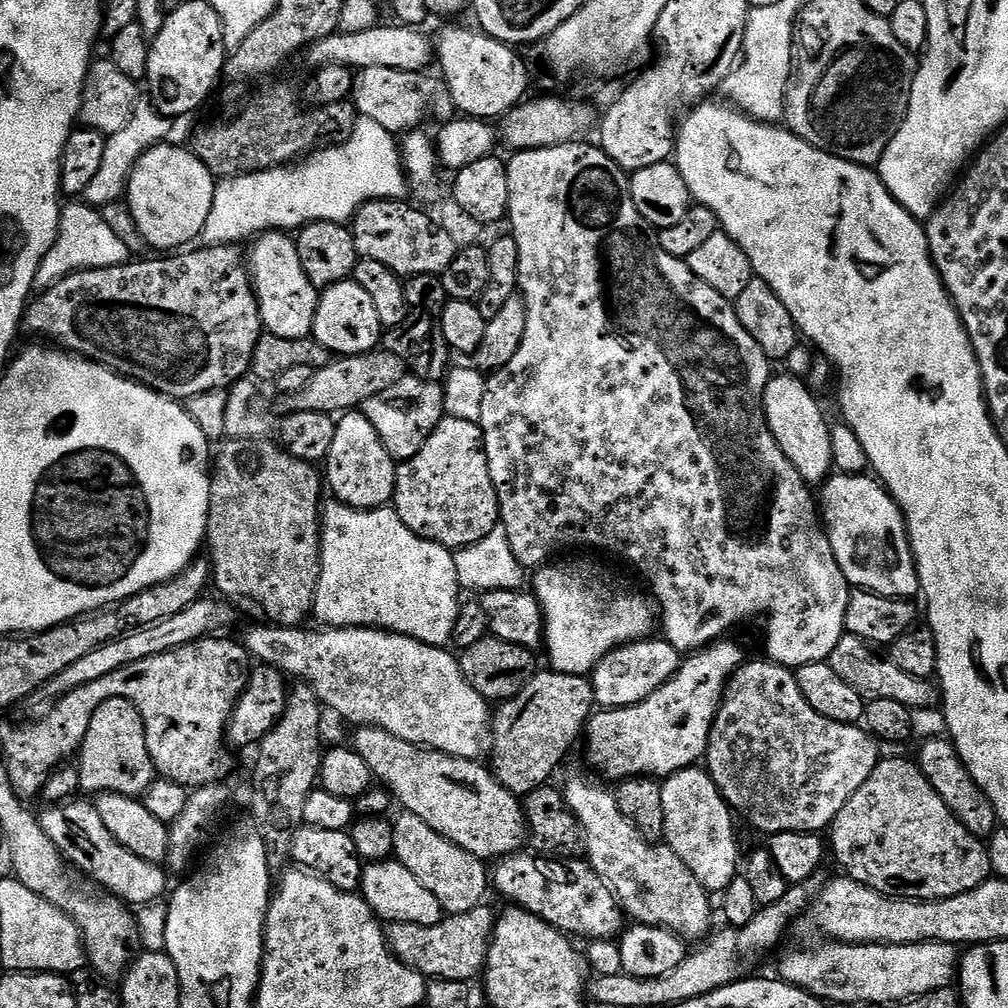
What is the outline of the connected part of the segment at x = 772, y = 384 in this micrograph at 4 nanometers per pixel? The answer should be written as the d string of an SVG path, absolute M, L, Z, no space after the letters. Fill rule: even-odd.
M773 375L764 391L764 416L768 419L768 429L774 434L782 454L802 474L809 486L823 485L833 471L830 434L832 428L820 413L820 404L812 397L812 392L796 376Z

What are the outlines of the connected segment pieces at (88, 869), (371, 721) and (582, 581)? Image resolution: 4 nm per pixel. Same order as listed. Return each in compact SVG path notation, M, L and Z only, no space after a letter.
M67 802L59 806L45 807L45 812L41 811L38 816L42 830L46 830L50 842L58 846L65 861L105 893L115 896L129 906L150 905L163 901L170 888L169 873L161 865L146 862L146 858L138 858L138 854L130 854L126 846L118 843L114 834L110 834L110 830L102 826L102 818L98 818L95 803L76 803Z
M264 624L238 636L249 657L285 674L300 676L296 678L312 685L325 709L333 708L352 726L384 728L399 740L467 760L476 760L480 747L485 747L490 732L489 701L466 682L459 659L451 656L447 647L423 644L378 628L307 632L304 626Z
M541 566L535 569L530 580L530 588L536 601L544 610L544 640L548 644L548 660L555 671L575 676L588 676L621 644L633 644L635 640L646 640L653 635L652 608L647 599L643 600L636 592L615 592L608 584L600 580L592 580L588 572L579 572L576 568L552 568Z

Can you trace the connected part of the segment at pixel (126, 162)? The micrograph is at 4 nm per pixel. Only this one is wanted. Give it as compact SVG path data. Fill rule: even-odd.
M141 99L134 110L134 118L118 130L118 134L108 137L106 150L102 157L102 166L98 174L87 184L82 200L95 209L105 208L110 202L124 200L128 191L128 179L142 154L150 150L156 144L165 143L169 139L168 131L172 128L173 121L164 116L152 105L151 99Z

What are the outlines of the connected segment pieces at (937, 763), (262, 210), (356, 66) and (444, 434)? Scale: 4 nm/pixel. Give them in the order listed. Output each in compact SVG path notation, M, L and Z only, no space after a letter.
M937 738L925 740L919 747L918 763L922 774L930 782L930 786L934 786L938 798L942 798L942 802L946 802L946 806L952 811L954 818L958 818L958 822L962 822L962 826L966 826L966 830L970 830L970 834L981 838L991 836L998 827L996 811L990 798L986 798L986 794L978 786L978 782L974 782L970 770L966 770L956 745L952 743L951 739Z
M360 118L357 119L348 140L321 147L299 162L293 162L283 168L267 168L264 172L248 172L244 176L221 179L216 185L214 206L210 210L210 218L206 218L202 240L208 246L239 245L240 240L246 239L247 236L252 238L269 230L299 230L304 225L314 222L344 224L351 221L356 211L371 200L403 201L407 197L404 195L407 194L408 188L410 189L410 181L404 171L402 148L397 137L388 132L386 126L378 126L378 122Z
M395 22L389 28L377 26L362 30L362 34L346 34L337 31L335 34L317 40L307 49L308 60L315 66L337 64L353 70L363 70L374 66L386 66L390 70L407 72L424 72L428 63L434 60L434 44L423 36L420 28L405 28Z
M445 415L430 434L430 438L426 438L422 450L418 450L412 460L397 463L391 507L396 509L398 518L402 518L402 522L406 522L410 530L414 530L414 534L435 544L441 544L444 548L459 550L486 538L486 534L490 534L490 530L500 524L500 507L494 482L490 478L484 435L479 423Z

